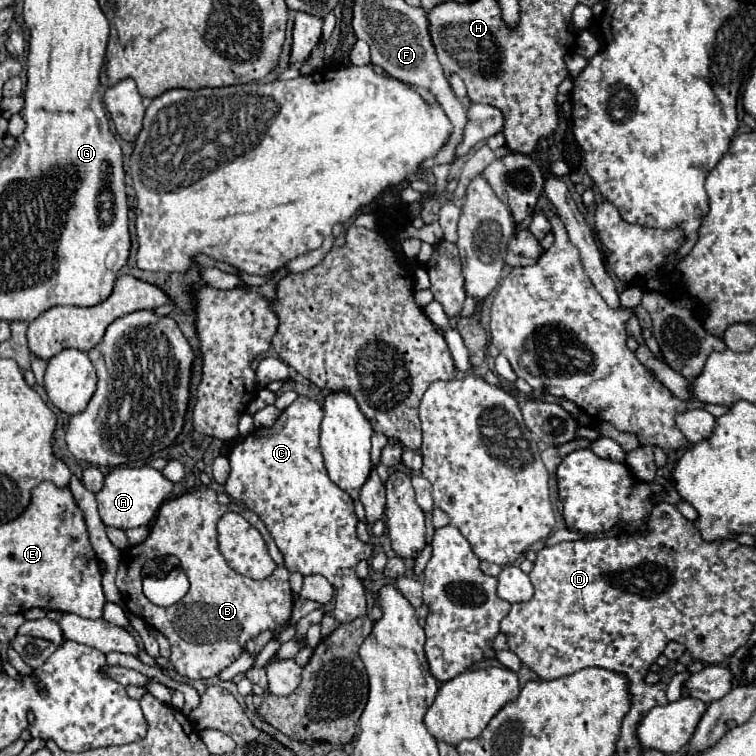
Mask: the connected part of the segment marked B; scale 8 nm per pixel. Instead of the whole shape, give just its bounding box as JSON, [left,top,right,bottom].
[117,487,293,679]

